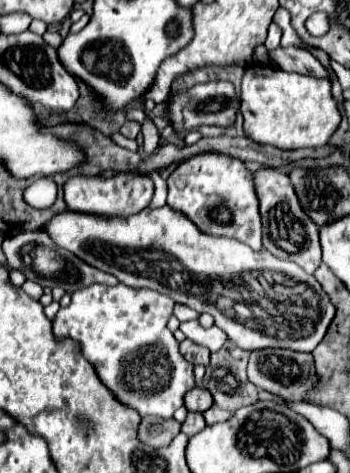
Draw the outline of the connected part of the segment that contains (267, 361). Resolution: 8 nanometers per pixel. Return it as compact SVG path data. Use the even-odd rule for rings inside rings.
M282 348L254 350L250 354L250 360L248 360L248 376L250 376L252 384L256 384L262 390L268 390L270 394L274 394L274 396L278 396L278 398L282 398L286 402L306 400L306 394L312 390L314 384L318 384L312 354L282 350Z

